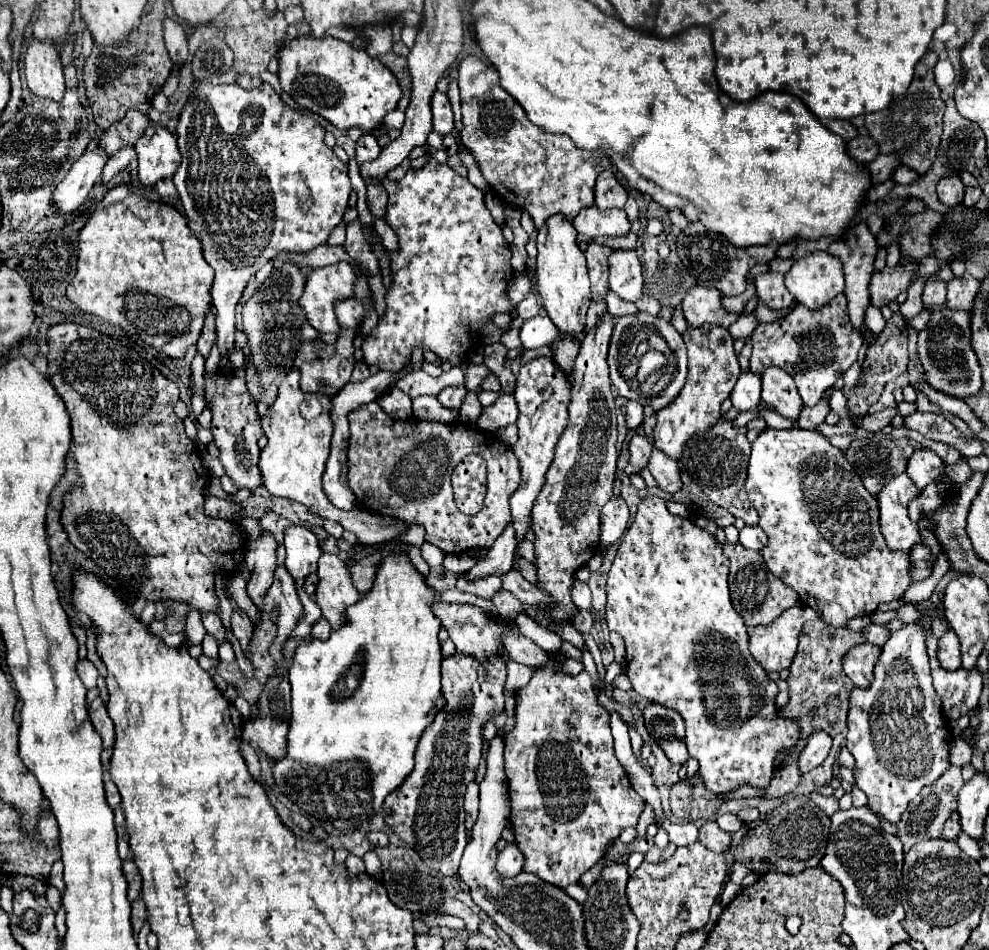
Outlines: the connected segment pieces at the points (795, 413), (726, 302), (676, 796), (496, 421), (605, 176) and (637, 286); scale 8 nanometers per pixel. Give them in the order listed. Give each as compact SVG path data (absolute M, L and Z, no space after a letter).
M776 366L766 368L762 374L762 400L790 420L796 420L802 412L802 398L798 396L794 380Z
M750 275L746 277L747 279L747 288L738 296L722 296L722 306L730 312L736 312L736 314L742 314L744 306L747 302L755 296L756 289L754 284L751 281Z
M698 772L686 780L680 780L670 788L672 812L674 816L686 822L710 820L712 816L716 816L716 812L724 802L726 798L714 794L712 790L706 790L704 780Z
M502 394L492 406L486 406L476 420L476 426L484 432L496 432L508 424L514 424L518 418L518 408L512 394Z
M604 170L600 172L600 176L596 178L596 188L594 188L594 196L596 196L596 206L598 208L624 208L626 204L626 188L616 180L612 170Z
M618 250L614 258L610 258L610 290L622 300L636 302L642 298L642 288L644 278L636 252Z

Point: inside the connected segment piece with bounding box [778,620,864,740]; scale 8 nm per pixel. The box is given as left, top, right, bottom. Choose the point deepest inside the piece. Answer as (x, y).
(819, 690)

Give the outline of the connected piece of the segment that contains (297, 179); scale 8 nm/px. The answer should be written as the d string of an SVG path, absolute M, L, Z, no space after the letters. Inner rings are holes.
M224 84L224 86L200 86L188 100L188 104L184 106L180 120L178 120L178 148L182 154L182 164L178 168L178 172L174 174L174 184L178 190L178 196L182 200L182 206L186 210L186 218L188 218L188 226L192 230L192 234L202 242L202 252L206 262L212 266L214 270L214 286L212 286L212 306L216 308L216 344L220 350L220 364L218 370L232 370L232 362L228 358L230 348L234 348L234 308L248 284L248 280L256 274L258 268L262 268L268 260L272 260L278 252L282 250L290 250L290 252L308 252L320 244L326 244L332 228L342 220L344 210L348 206L348 196L352 192L350 186L350 178L348 178L348 166L344 162L340 162L336 158L336 154L332 152L332 148L328 148L324 144L324 128L310 116L290 108L288 104L282 102L282 98L274 92L274 88L270 84L262 84L256 90L246 92L244 88L240 88L238 84Z

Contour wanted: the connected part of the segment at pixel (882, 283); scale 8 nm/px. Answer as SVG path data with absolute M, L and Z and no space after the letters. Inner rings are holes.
M900 262L898 266L884 268L882 272L874 272L870 280L870 300L876 308L886 306L896 300L900 292L906 292L912 284L912 278L918 274L918 262Z

